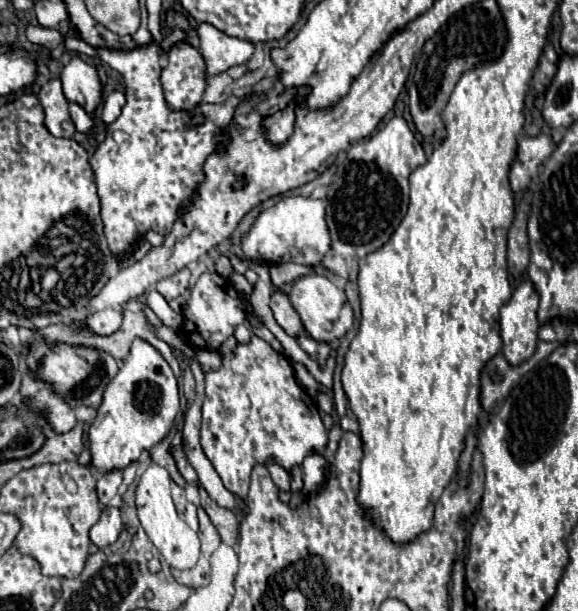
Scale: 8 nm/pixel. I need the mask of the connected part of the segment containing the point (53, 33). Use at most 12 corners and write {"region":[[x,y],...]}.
{"region":[[27,26],[29,42],[55,50],[63,40],[57,30]]}

